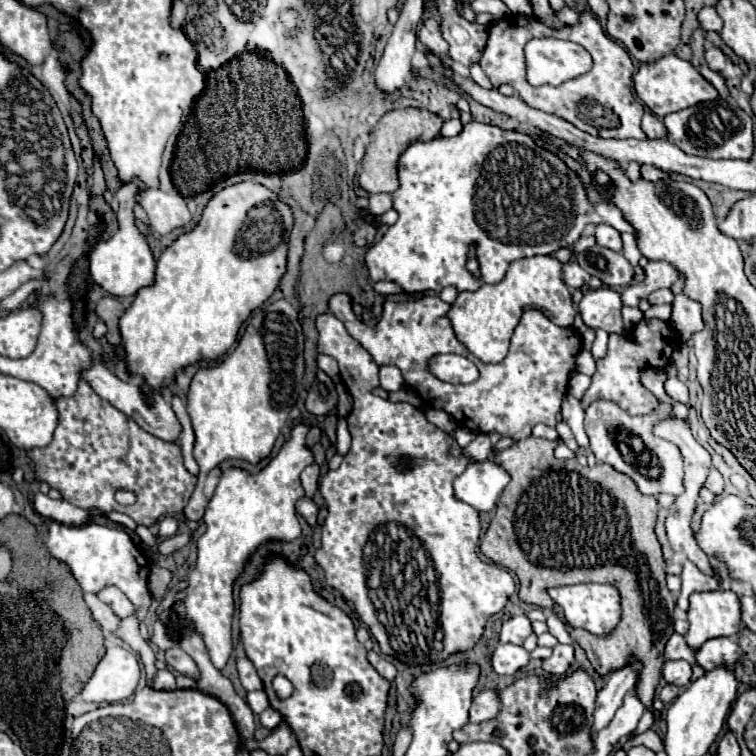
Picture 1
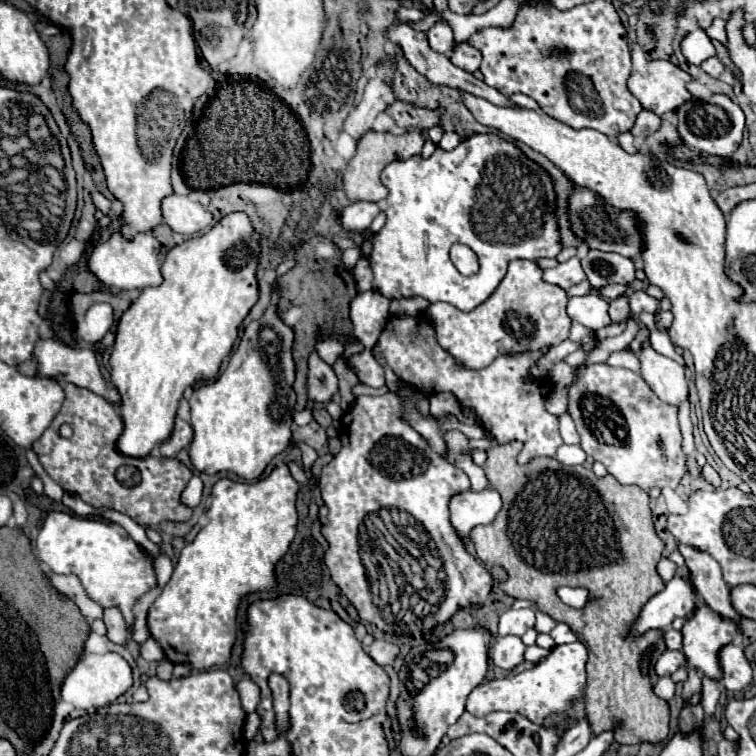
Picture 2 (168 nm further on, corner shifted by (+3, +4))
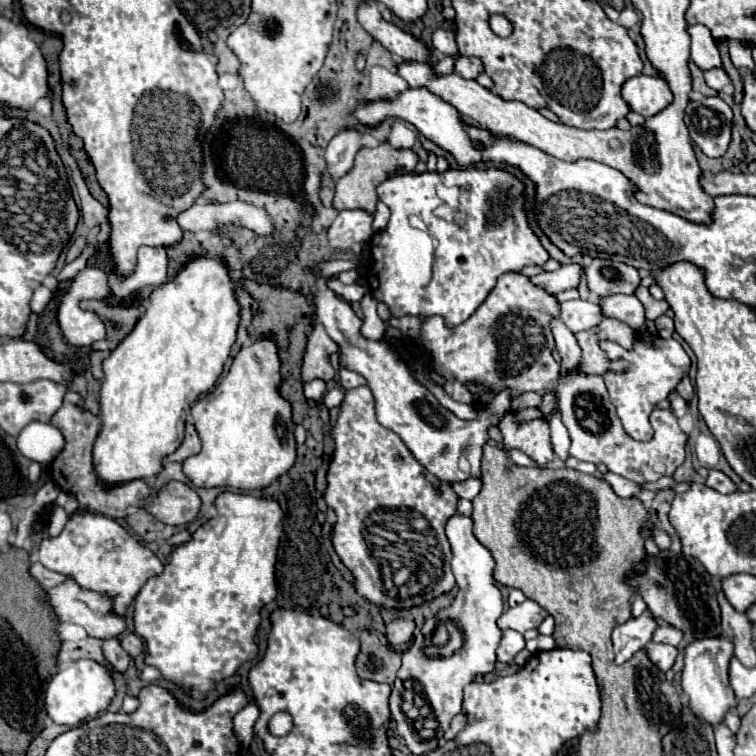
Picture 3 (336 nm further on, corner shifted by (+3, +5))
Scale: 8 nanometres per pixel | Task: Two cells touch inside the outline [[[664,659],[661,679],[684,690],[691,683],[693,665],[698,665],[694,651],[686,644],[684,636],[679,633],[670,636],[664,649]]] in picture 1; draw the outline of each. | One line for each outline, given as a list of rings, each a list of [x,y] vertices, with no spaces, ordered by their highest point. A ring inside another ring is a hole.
[[[672,634],[666,643],[664,649],[664,659],[667,660],[687,660],[691,665],[698,665],[697,658],[688,644],[684,636],[681,634]]]
[[[667,660],[662,665],[661,679],[667,684],[678,686],[681,690],[689,686],[693,673],[693,665],[687,660]]]

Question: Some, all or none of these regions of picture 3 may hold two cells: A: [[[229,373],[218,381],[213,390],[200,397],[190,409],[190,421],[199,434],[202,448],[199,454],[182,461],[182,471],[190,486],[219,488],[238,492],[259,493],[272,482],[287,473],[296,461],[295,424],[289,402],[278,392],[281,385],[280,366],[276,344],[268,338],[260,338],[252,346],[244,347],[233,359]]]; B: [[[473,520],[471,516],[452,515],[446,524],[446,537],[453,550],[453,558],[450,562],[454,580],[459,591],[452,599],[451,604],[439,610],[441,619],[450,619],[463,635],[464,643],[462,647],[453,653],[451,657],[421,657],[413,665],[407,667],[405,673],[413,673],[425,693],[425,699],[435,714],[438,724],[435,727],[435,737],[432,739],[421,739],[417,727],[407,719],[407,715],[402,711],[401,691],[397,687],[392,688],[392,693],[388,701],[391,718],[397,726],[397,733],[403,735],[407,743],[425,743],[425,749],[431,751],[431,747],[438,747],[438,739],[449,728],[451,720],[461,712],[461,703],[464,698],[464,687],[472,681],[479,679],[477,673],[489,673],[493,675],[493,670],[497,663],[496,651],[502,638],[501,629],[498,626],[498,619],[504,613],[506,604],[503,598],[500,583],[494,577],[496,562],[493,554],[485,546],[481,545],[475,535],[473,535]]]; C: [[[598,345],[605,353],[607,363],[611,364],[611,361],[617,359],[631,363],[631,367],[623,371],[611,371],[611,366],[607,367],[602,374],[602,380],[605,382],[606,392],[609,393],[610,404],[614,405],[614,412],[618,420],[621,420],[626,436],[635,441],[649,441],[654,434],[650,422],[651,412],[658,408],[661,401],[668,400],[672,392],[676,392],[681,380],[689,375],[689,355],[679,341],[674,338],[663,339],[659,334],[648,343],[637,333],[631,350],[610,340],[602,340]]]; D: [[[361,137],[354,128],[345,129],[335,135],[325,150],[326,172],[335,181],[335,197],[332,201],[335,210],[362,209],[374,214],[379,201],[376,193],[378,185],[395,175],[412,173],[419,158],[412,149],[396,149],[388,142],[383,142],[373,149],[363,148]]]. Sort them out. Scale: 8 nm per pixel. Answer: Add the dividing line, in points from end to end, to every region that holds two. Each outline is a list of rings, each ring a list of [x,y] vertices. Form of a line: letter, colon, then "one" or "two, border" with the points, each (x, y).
A: one
B: one
C: one
D: two, border (362, 147), (355, 154), (351, 168), (335, 182)

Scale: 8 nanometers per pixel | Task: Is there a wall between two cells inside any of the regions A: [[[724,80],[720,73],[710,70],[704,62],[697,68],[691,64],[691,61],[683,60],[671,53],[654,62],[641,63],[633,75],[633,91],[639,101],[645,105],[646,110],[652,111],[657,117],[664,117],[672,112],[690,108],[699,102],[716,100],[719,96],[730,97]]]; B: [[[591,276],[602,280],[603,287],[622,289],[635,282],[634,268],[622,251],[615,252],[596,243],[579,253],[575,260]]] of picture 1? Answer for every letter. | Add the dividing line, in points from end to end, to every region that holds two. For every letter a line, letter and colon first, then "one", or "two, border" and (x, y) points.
A: two, border (698, 68), (701, 76), (719, 95)
B: one

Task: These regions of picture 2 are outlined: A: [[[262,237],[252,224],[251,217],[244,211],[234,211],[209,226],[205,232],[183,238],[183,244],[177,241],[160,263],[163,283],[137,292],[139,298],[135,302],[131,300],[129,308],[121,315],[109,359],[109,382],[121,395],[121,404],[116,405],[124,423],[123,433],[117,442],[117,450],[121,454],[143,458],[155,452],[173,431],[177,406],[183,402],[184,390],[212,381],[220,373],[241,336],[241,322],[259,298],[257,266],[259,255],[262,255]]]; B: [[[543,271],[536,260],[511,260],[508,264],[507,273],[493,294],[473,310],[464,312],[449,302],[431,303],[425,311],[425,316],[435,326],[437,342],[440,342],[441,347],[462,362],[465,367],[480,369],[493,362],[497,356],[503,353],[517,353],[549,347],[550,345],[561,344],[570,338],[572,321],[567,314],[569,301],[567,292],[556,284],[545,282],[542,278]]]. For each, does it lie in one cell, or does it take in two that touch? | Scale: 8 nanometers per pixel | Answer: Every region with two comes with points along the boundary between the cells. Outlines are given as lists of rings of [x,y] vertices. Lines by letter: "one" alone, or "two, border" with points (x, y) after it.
A: one
B: one

